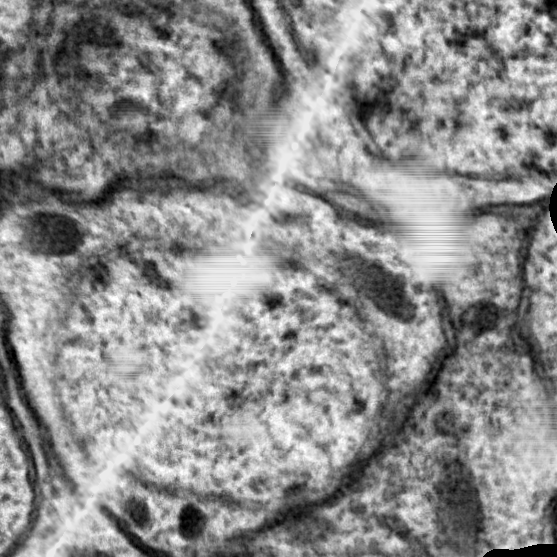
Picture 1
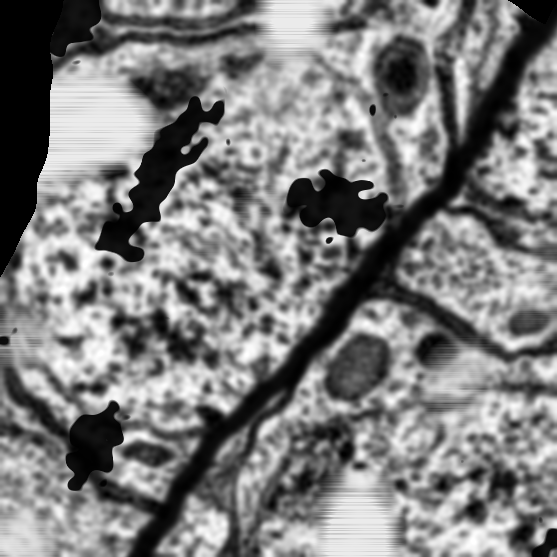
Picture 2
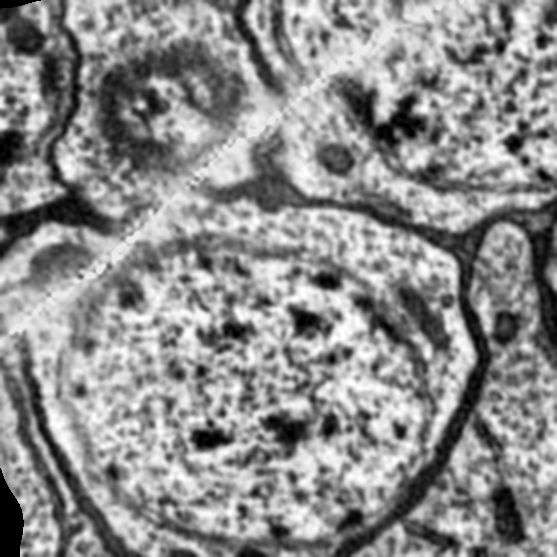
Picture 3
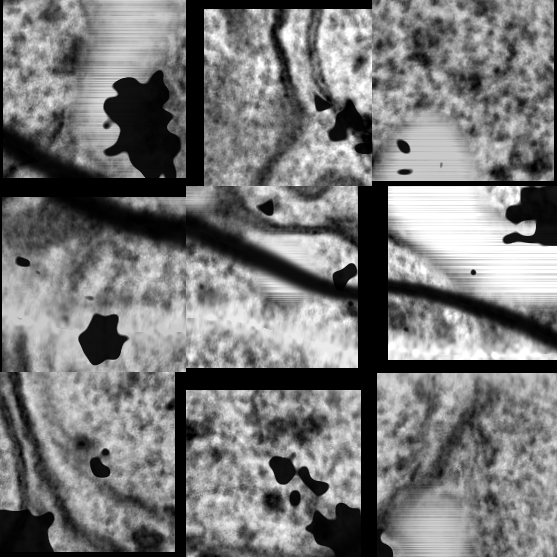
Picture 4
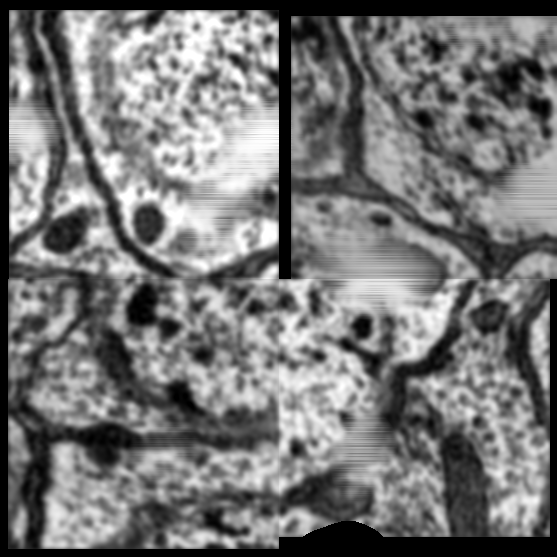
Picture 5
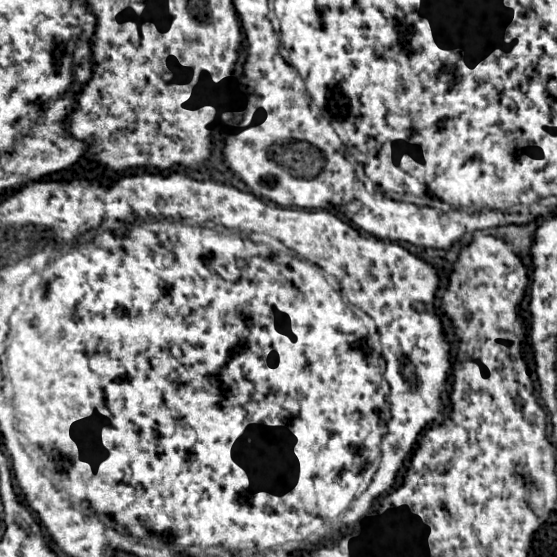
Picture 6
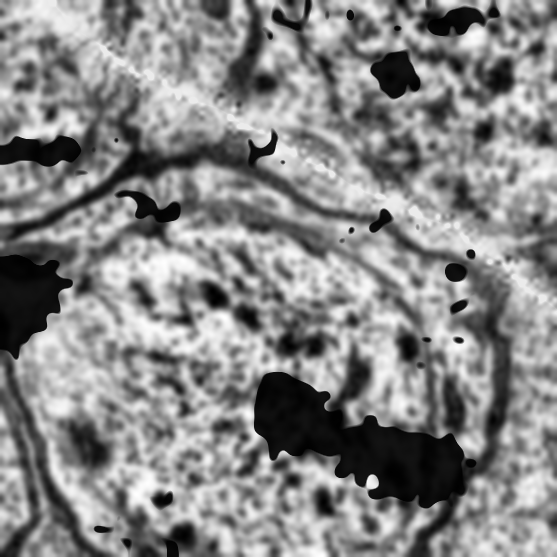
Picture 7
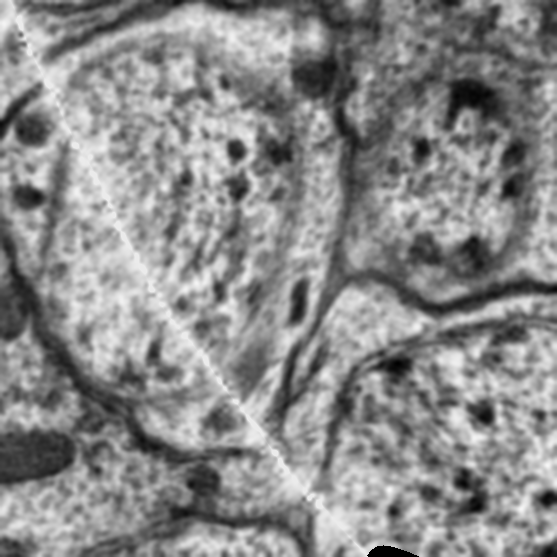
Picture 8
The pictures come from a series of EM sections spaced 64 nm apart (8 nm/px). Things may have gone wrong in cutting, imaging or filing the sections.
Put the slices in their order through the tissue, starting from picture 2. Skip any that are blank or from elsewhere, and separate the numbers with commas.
2, 7, 6, 4, 3, 1, 8, 5

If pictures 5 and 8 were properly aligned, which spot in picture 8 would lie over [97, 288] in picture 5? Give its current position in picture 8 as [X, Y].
[491, 43]

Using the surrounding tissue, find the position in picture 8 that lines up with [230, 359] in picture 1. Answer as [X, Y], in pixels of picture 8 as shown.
[179, 230]

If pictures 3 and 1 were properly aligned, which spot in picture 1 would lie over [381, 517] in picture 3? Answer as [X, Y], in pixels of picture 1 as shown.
[327, 495]

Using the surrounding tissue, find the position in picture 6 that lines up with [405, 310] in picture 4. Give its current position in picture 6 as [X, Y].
[361, 336]

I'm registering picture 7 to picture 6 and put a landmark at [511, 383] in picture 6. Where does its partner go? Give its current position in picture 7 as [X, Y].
[548, 418]

